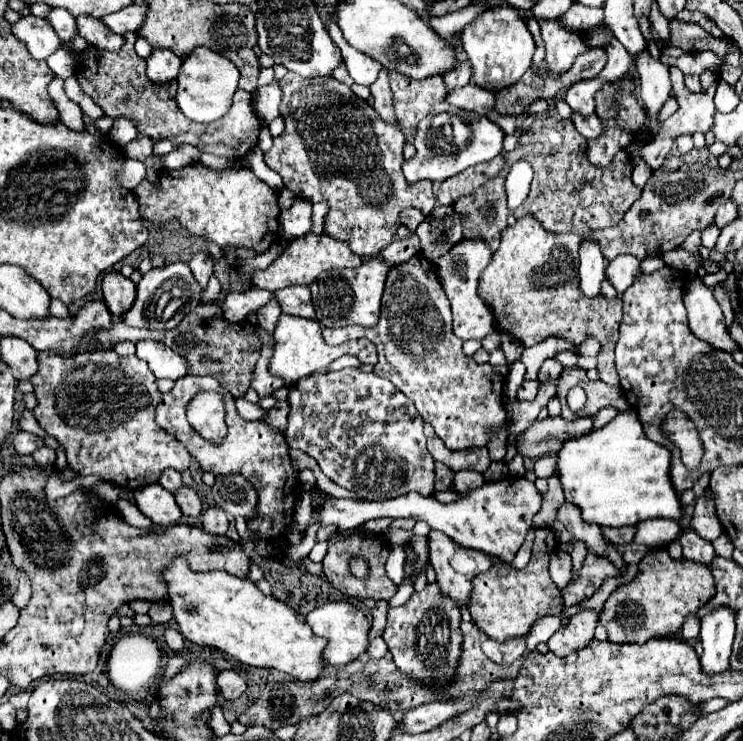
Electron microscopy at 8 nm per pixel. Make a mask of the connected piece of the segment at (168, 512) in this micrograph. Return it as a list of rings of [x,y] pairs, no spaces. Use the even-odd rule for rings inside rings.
[[[159,483],[137,489],[135,505],[157,527],[169,527],[181,519],[181,507],[175,503],[173,495]]]

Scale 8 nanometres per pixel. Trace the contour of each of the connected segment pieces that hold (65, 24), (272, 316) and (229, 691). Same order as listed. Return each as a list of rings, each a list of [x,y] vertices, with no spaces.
[[[53,9],[51,15],[47,17],[47,21],[51,23],[51,27],[57,31],[57,37],[63,43],[69,43],[75,35],[77,35],[77,21],[73,15],[69,15],[69,11],[65,9]]]
[[[273,299],[271,303],[267,303],[265,307],[261,307],[257,311],[257,325],[261,329],[265,329],[269,335],[273,335],[273,329],[275,329],[279,315],[281,315],[281,307],[277,307],[277,301]]]
[[[225,669],[217,677],[217,687],[219,687],[219,693],[223,699],[237,699],[245,693],[247,683],[243,681],[243,677],[237,671]]]

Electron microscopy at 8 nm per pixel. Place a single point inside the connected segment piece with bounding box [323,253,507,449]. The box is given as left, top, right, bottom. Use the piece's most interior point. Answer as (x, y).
(418, 353)

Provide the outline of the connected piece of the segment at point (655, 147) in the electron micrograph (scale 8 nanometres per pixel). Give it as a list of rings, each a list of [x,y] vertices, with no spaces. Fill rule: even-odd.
[[[671,67],[671,83],[673,83],[673,91],[677,95],[677,101],[679,101],[679,109],[661,123],[661,129],[659,133],[653,137],[653,143],[649,143],[647,147],[641,149],[641,157],[651,165],[651,169],[655,171],[657,167],[661,167],[661,163],[665,161],[667,153],[671,151],[675,139],[679,135],[693,135],[697,131],[701,133],[707,133],[711,123],[713,123],[713,111],[715,111],[715,105],[713,105],[713,91],[715,91],[715,85],[711,85],[705,93],[691,93],[685,83],[683,83],[683,73],[677,69],[677,67]]]

